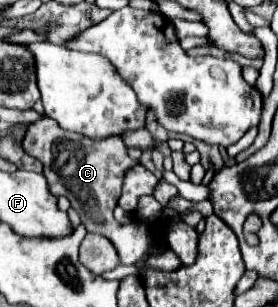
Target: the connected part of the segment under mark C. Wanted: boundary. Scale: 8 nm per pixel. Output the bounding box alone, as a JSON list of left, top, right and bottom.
[23,117,153,265]

